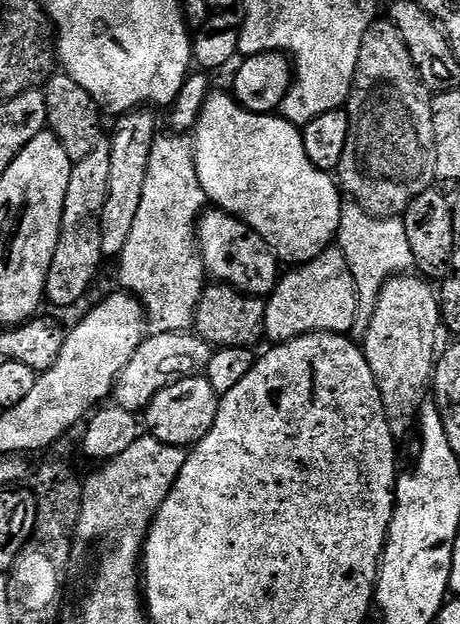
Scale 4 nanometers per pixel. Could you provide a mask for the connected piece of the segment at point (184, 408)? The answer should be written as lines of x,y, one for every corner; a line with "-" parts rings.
205,375
182,377
159,391
145,407
145,428
161,443
193,447
202,441
204,435
208,435
208,431
214,426
219,400
220,394
214,390

